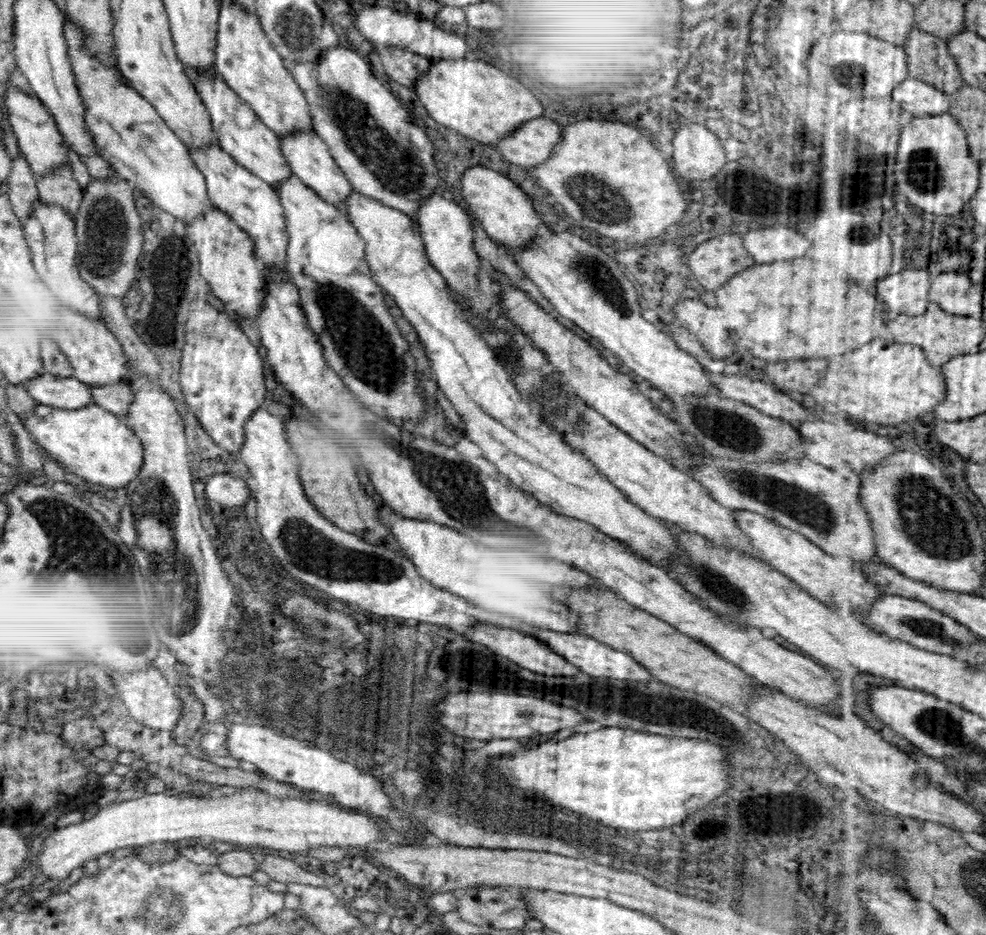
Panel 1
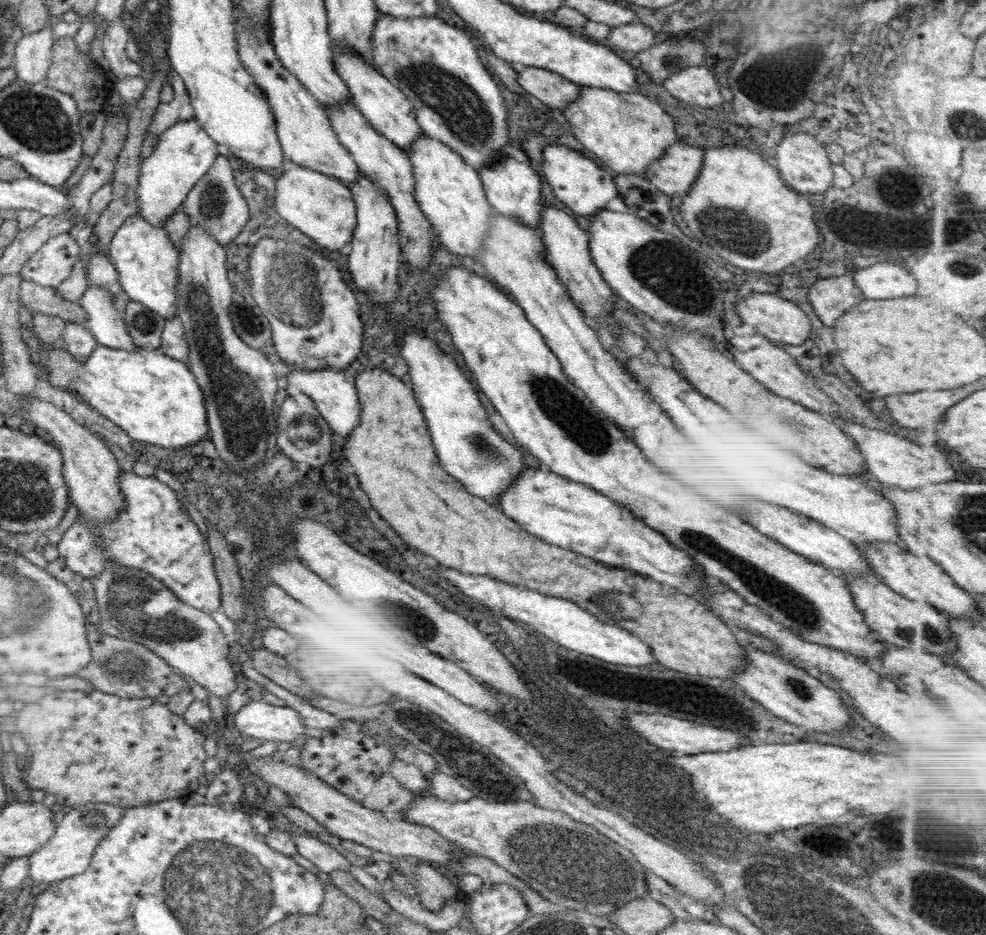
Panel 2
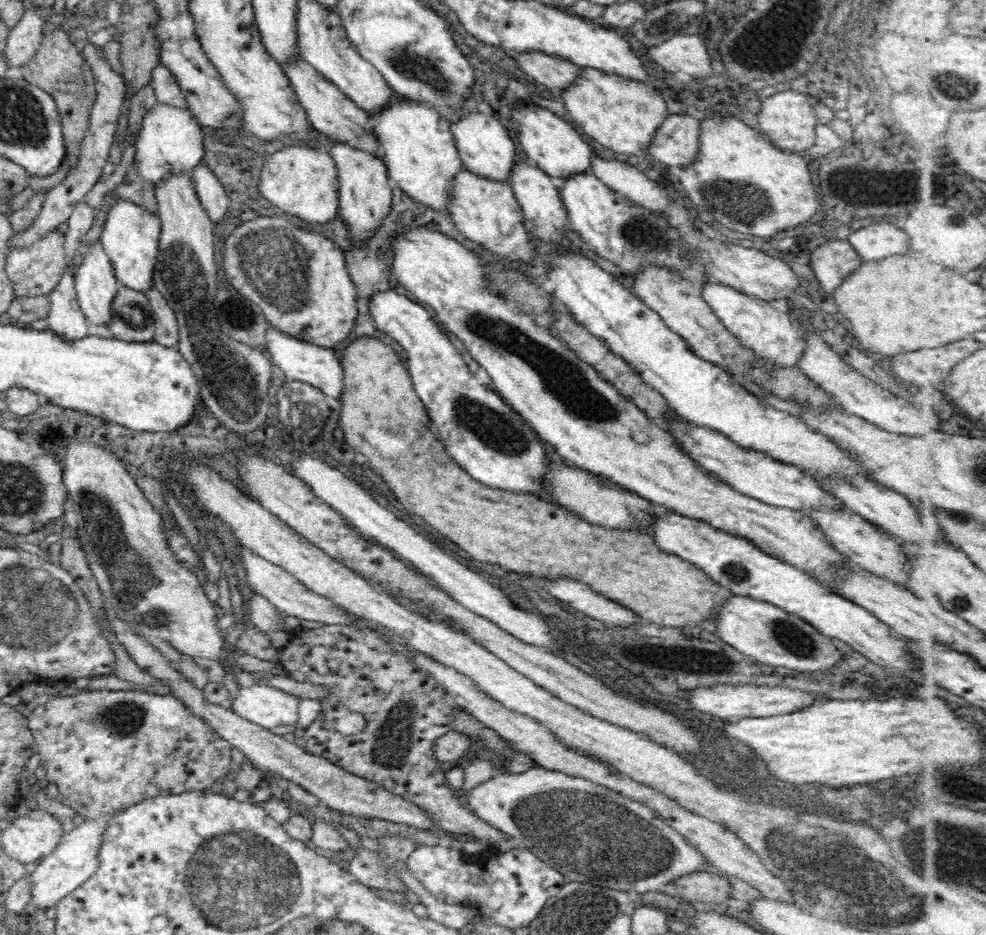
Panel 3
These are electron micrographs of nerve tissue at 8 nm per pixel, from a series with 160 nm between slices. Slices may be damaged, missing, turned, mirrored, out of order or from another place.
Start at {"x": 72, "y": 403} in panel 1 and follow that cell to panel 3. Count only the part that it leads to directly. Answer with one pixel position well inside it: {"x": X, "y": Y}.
{"x": 97, "y": 286}

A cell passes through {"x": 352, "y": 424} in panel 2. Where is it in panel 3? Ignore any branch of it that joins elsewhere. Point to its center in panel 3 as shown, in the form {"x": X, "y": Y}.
{"x": 302, "y": 363}

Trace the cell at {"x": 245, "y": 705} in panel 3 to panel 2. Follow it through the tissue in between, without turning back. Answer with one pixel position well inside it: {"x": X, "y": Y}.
{"x": 268, "y": 723}

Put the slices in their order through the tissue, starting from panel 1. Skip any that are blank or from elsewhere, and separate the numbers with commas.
1, 2, 3

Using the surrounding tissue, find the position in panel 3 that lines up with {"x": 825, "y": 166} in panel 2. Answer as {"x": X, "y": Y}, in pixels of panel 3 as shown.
{"x": 810, "y": 126}

